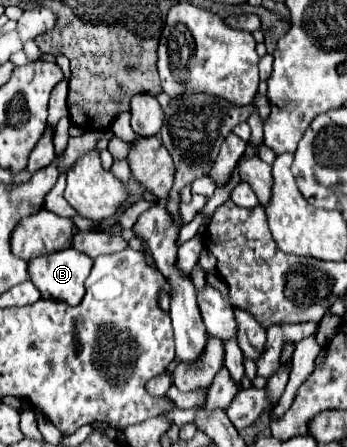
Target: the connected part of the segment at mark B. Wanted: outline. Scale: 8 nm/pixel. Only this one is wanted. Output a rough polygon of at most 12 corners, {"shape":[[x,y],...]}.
{"shape":[[74,247],[28,263],[42,299],[78,305],[92,259]]}

